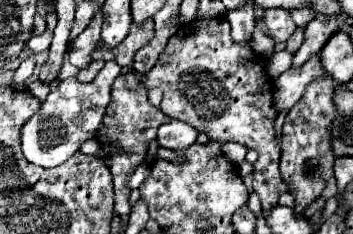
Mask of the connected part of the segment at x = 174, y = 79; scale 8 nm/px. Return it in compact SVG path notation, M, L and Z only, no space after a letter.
M224 16L200 18L190 24L182 24L178 28L178 32L168 40L168 46L160 54L154 70L146 74L142 84L146 86L146 90L162 88L164 98L162 98L160 110L166 116L188 122L190 126L194 126L198 132L204 132L214 142L222 142L222 144L238 142L258 152L256 178L252 182L252 188L260 198L262 216L266 218L268 210L272 210L272 206L278 204L280 194L288 192L288 184L282 180L282 174L278 168L280 154L282 154L282 150L276 144L276 130L274 130L274 120L278 112L272 106L272 78L268 78L264 66L266 66L266 60L258 58L250 46L240 46L232 42L230 26Z

